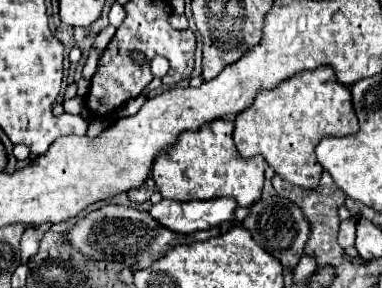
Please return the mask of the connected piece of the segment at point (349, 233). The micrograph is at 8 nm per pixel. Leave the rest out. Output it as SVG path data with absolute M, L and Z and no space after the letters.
M350 217L350 219L346 219L346 221L340 223L338 243L346 249L346 247L352 247L354 245L354 239L356 239L356 219Z

